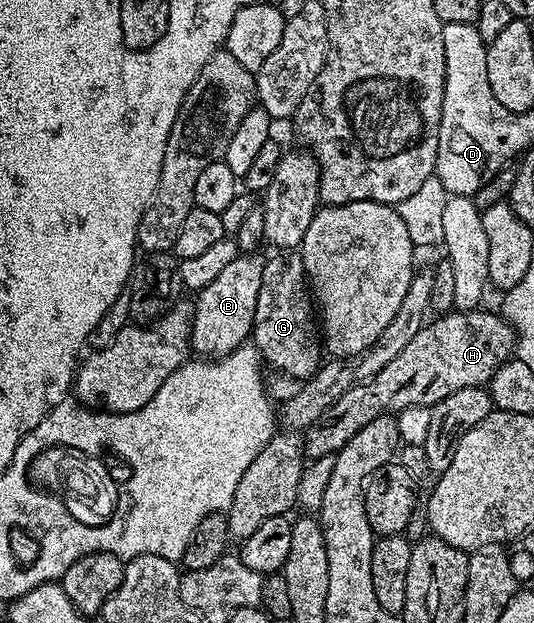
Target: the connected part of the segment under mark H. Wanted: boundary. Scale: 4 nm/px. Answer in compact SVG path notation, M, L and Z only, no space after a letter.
M484 309L456 310L433 317L433 322L431 319L425 324L418 336L414 336L414 340L410 340L410 344L406 344L406 348L402 348L402 352L398 352L398 356L394 356L394 360L390 360L390 364L386 364L386 368L382 368L378 376L350 388L346 396L330 404L330 408L321 416L319 422L303 431L305 455L309 459L336 455L351 440L354 432L362 432L362 428L366 428L370 420L402 411L411 405L437 406L442 400L446 400L446 396L459 392L461 388L474 388L491 382L494 372L498 372L498 368L502 368L502 364L513 357L516 333L503 316L499 313L491 314Z

